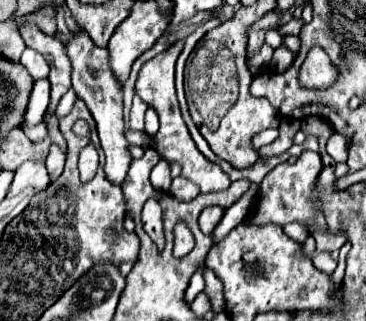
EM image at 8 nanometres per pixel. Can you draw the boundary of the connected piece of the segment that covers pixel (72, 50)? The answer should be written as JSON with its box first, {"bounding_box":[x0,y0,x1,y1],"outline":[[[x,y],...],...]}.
{"bounding_box":[65,29,131,187],"outline":[[[85,29],[73,31],[73,35],[65,43],[65,51],[67,51],[67,57],[71,61],[72,88],[75,89],[77,97],[81,97],[85,101],[85,105],[89,107],[89,111],[97,123],[99,141],[101,141],[101,147],[107,155],[105,177],[113,185],[121,187],[125,181],[125,175],[129,171],[129,165],[131,165],[131,155],[127,151],[129,143],[125,139],[125,125],[123,125],[123,91],[121,91],[117,77],[113,75],[113,71],[109,67],[109,51],[95,47],[91,43],[89,35],[85,33]]]}

